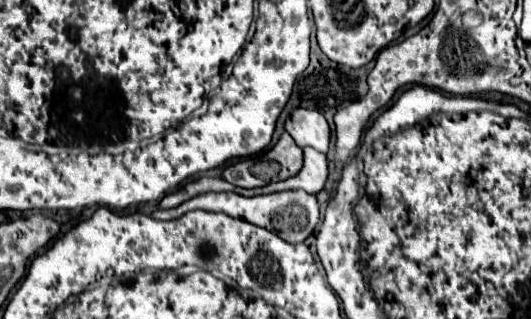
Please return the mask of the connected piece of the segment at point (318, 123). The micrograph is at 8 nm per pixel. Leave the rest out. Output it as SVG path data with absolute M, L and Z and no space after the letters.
M295 109L285 121L285 131L295 139L299 147L315 147L321 153L329 149L329 125L327 119L313 109Z

